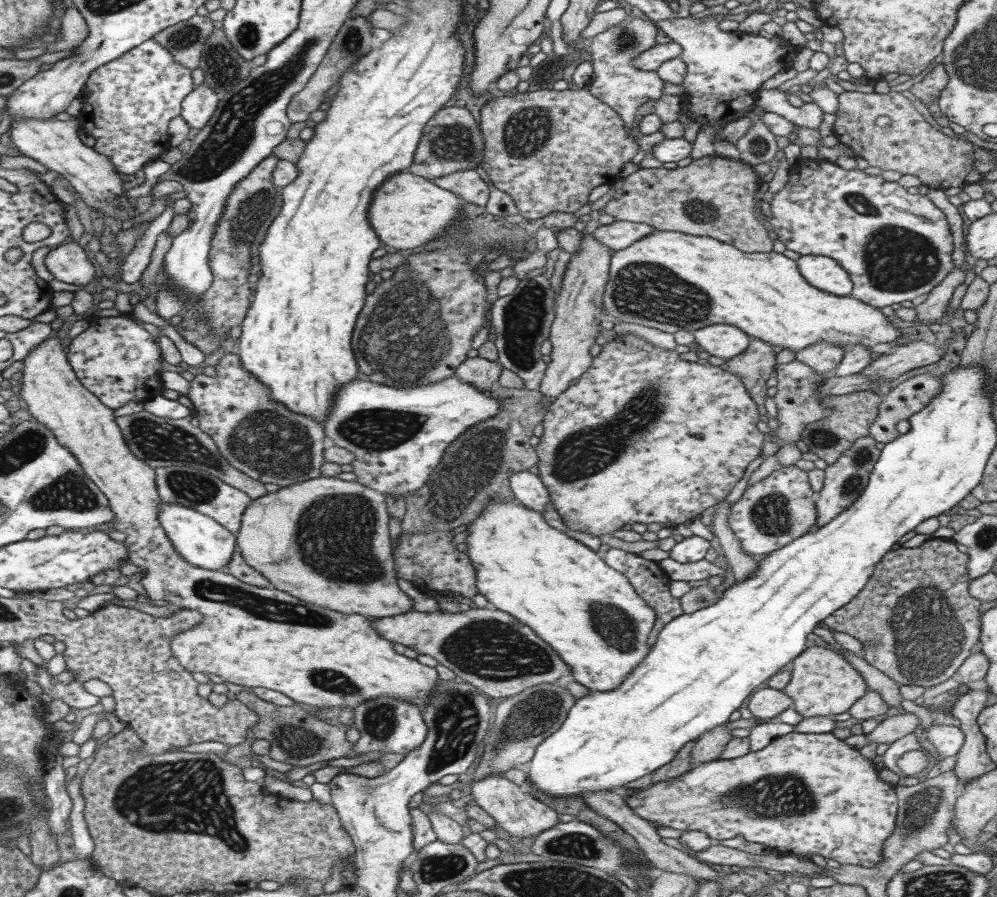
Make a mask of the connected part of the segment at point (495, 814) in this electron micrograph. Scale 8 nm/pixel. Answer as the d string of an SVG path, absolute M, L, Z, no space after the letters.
M494 773L488 777L482 777L471 783L471 789L473 800L488 812L488 815L492 816L496 824L512 836L535 837L560 822L559 814L555 810L534 797L524 786L516 785L508 780L504 773Z

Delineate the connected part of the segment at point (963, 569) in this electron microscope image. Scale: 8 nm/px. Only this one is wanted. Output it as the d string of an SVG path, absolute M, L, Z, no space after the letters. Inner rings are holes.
M932 537L925 541L918 548L902 548L900 546L895 547L892 551L889 551L883 558L878 562L876 569L873 571L871 580L868 580L866 587L846 606L835 611L832 616L826 618L823 622L828 625L828 627L848 633L860 639L862 643L862 650L864 650L864 658L874 666L889 676L892 681L896 682L900 686L922 686L924 688L935 687L940 683L945 682L951 678L951 675L959 668L959 666L965 661L975 649L979 642L979 636L981 633L981 616L980 616L980 601L969 594L969 571L967 570L967 565L969 562L969 555L960 552L958 550L956 543L951 539L943 539Z

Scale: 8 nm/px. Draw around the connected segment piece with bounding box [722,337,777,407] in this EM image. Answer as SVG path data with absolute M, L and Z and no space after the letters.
M750 337L749 346L744 353L726 360L722 368L738 376L754 402L762 407L767 397L766 381L773 376L776 355L773 346L756 337Z

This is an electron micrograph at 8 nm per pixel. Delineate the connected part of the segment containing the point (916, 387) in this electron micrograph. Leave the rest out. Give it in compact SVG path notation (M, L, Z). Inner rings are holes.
M919 373L896 385L896 388L882 396L878 416L868 428L869 434L878 442L892 442L900 435L896 428L898 422L910 418L912 414L928 406L932 398L940 394L940 388L940 375L932 373Z

